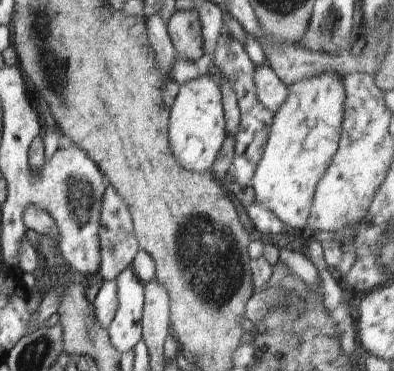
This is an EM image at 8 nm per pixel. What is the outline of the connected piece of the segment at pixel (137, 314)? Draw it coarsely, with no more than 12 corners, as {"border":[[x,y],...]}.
{"border":[[131,265],[116,283],[107,333],[122,354],[141,341],[145,296]]}

